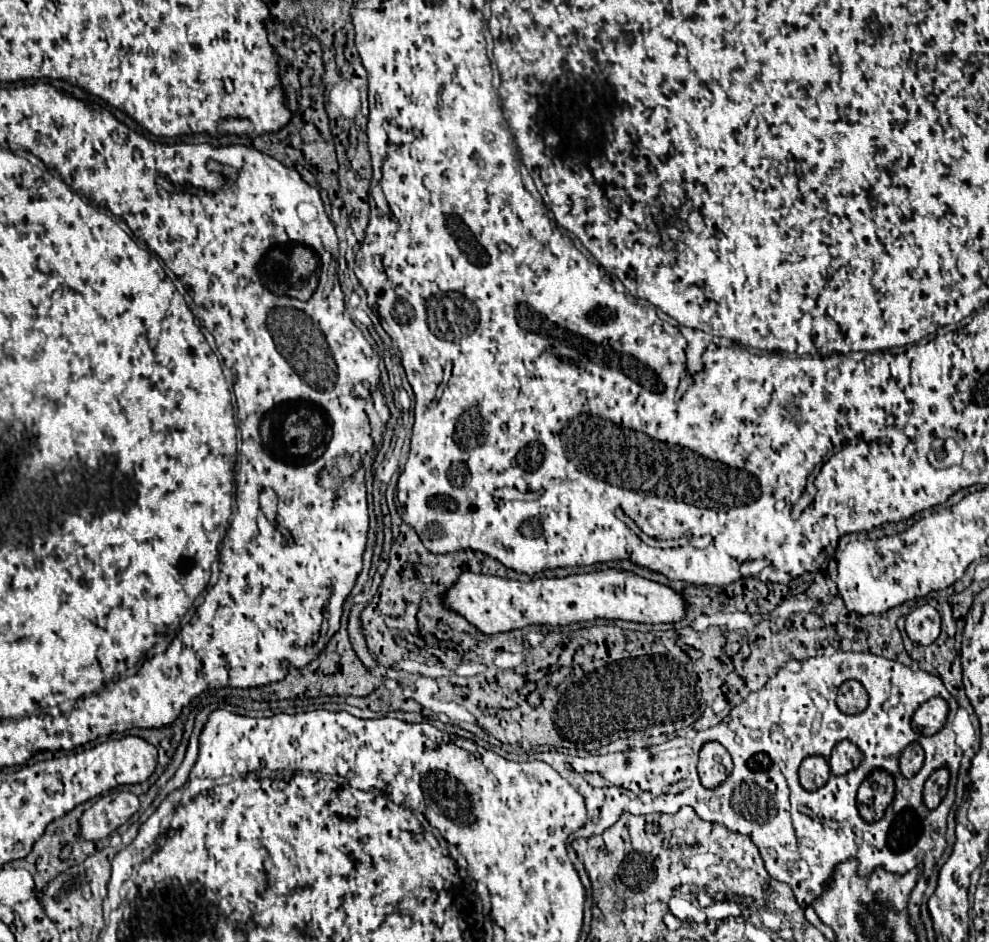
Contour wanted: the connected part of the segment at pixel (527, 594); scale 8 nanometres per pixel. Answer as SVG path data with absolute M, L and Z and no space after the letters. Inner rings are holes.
M600 570L582 576L572 574L566 578L538 578L530 582L464 572L444 594L444 602L484 634L518 630L530 624L564 626L594 618L658 624L678 622L686 614L684 600L672 588L618 570Z

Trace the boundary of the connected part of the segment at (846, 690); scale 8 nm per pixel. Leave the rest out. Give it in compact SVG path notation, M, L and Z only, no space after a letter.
M846 680L838 690L836 704L844 714L858 714L868 706L868 692L858 680Z

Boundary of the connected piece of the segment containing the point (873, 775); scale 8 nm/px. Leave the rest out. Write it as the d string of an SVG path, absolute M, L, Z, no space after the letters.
M872 770L858 788L858 812L866 822L876 822L894 798L894 778L886 770Z

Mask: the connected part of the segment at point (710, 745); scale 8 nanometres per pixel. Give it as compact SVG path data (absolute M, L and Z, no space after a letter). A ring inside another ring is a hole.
M706 742L700 748L698 776L706 788L720 786L732 772L732 758L720 742Z

